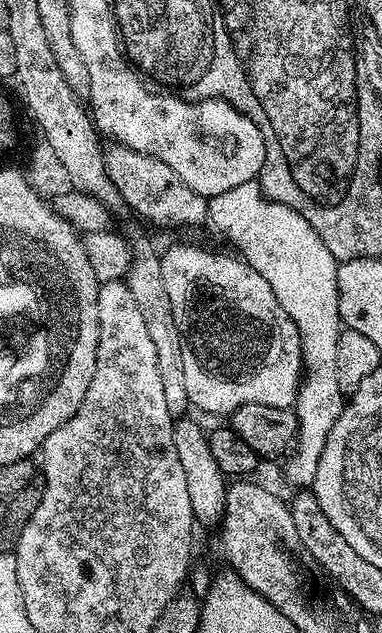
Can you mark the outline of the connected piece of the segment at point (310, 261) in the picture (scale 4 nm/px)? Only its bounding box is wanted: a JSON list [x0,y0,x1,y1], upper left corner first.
[207,181,347,488]

